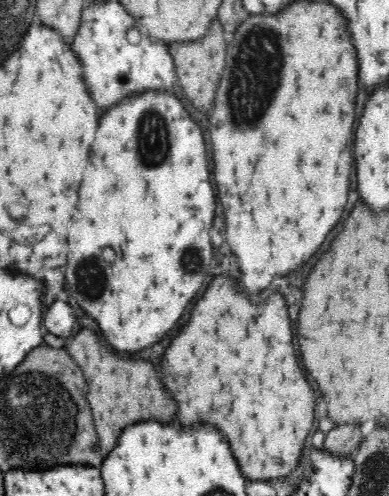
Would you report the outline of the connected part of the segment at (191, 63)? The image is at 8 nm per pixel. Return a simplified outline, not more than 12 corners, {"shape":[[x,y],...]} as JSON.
{"shape":[[215,20],[207,38],[171,44],[179,86],[199,112],[213,106],[227,42]]}

